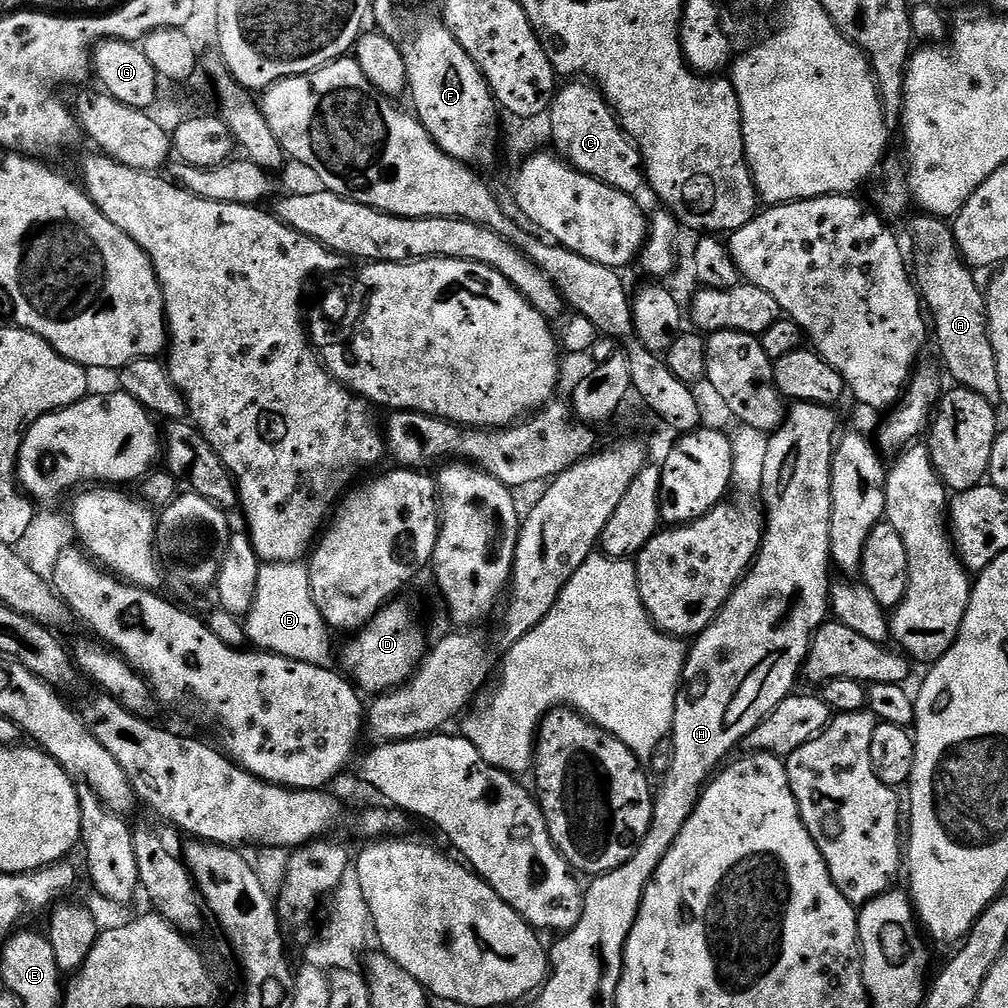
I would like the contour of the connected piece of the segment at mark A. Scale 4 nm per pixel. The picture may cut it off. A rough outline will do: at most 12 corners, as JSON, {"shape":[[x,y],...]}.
{"shape":[[916,214],[910,268],[943,367],[1000,399],[988,302],[951,223]]}

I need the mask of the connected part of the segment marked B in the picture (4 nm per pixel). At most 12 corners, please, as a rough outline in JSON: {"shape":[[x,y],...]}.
{"shape":[[261,563],[253,649],[333,667],[303,563]]}

